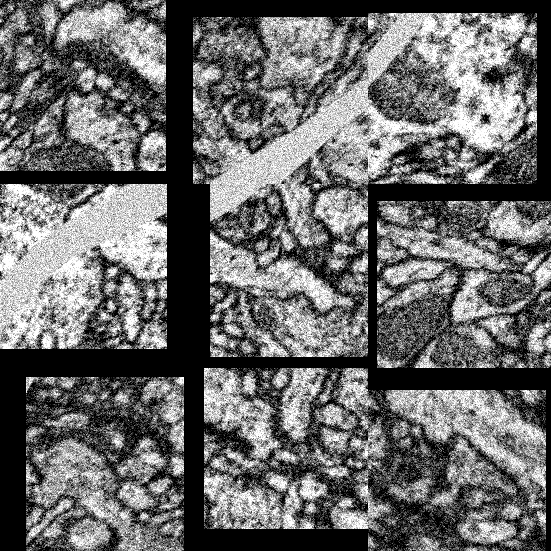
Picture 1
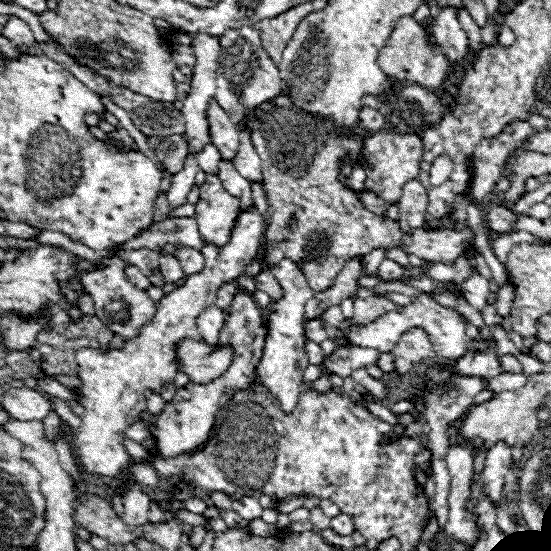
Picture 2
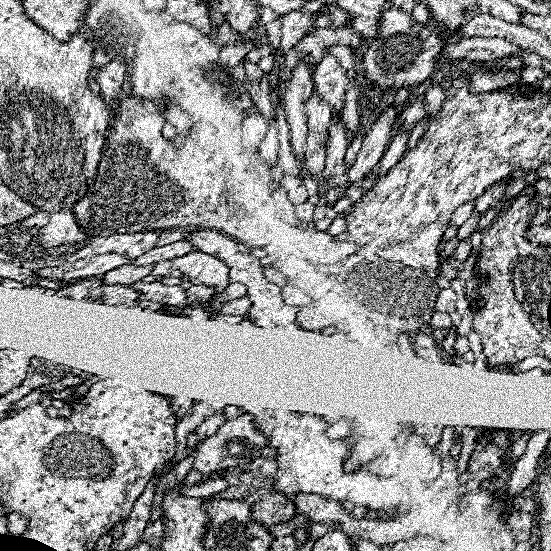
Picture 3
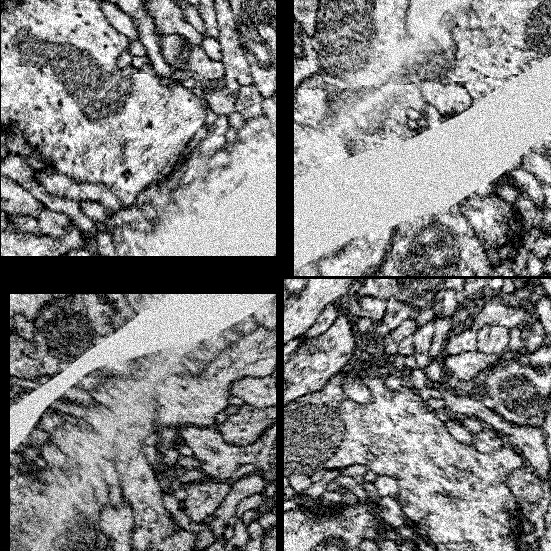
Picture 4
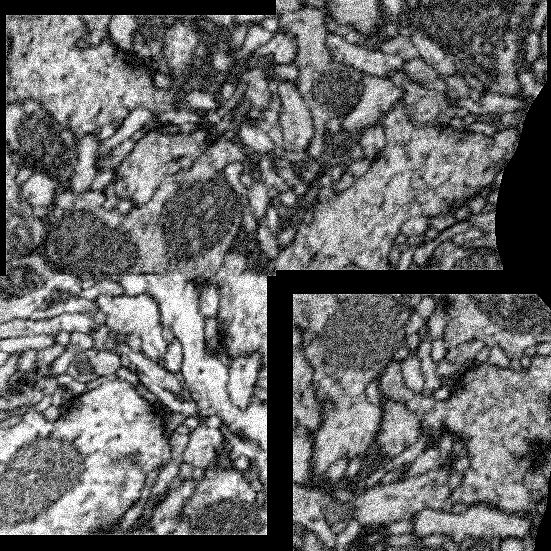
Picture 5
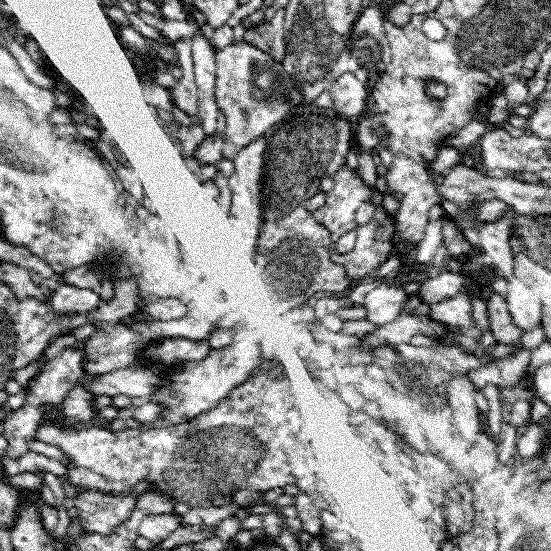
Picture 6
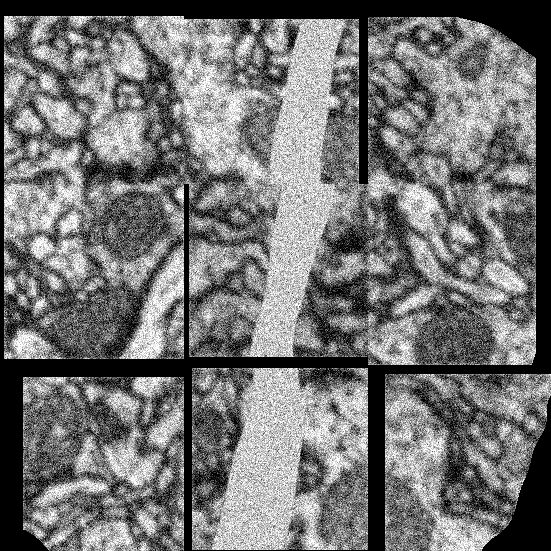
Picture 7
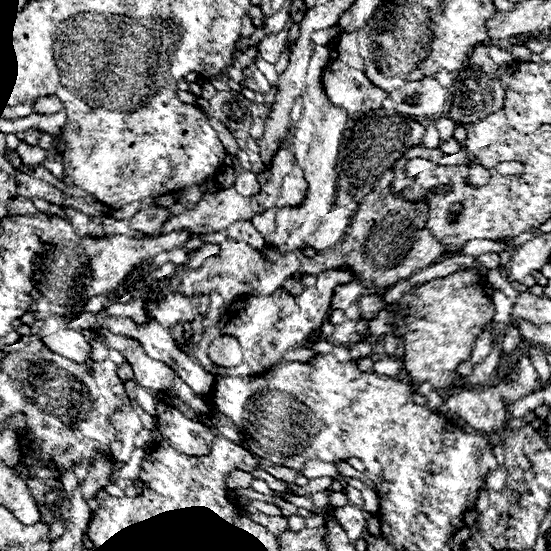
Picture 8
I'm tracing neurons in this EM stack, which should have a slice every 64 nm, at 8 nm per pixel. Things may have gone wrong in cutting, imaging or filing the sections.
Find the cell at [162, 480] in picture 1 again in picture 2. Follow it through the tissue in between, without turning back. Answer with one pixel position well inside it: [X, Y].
[509, 363]

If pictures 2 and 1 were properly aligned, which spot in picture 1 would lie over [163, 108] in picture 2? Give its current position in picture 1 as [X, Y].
[470, 225]

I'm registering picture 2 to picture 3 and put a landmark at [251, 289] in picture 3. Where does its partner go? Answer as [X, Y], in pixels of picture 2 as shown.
[203, 276]

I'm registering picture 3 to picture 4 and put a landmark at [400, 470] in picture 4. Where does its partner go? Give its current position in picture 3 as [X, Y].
[442, 205]

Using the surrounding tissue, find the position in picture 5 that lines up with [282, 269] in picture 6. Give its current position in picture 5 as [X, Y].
[197, 228]

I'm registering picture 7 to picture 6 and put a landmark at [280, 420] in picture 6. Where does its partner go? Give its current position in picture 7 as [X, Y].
[218, 133]

